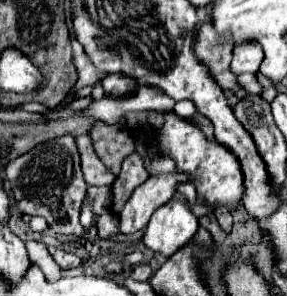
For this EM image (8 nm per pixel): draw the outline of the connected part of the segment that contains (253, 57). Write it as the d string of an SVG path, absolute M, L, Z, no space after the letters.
M246 41L234 47L234 59L232 59L232 73L256 73L260 63L264 59L262 47L258 41Z

